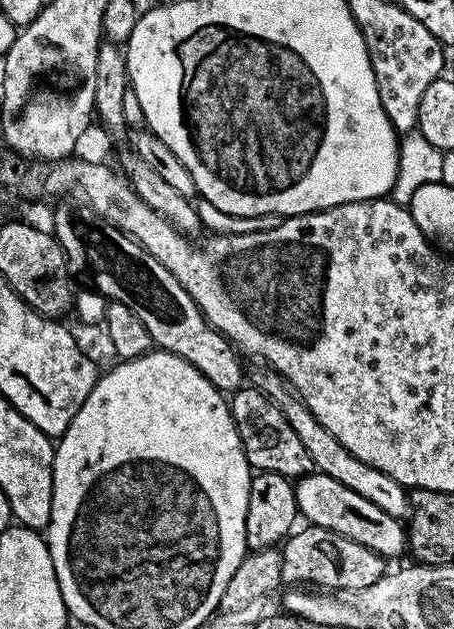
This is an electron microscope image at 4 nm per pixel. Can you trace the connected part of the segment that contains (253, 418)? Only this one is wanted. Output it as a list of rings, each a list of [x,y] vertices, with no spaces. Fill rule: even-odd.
[[[245,385],[231,392],[230,406],[232,420],[242,441],[244,456],[248,458],[248,466],[253,472],[269,471],[296,481],[313,470],[310,453],[302,449],[302,441],[298,441],[298,433],[290,429],[290,421],[286,421],[280,408],[260,390],[259,386]]]

